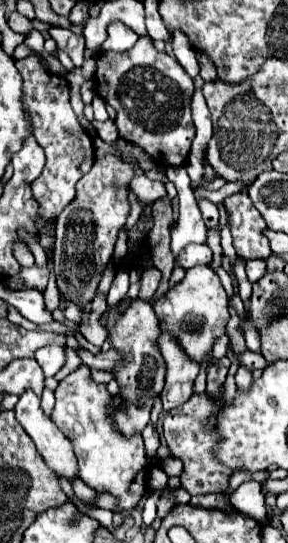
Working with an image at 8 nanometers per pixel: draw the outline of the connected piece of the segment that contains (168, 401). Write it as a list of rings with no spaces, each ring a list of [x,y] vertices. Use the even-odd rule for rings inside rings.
[[[162,333],[160,347],[162,347],[162,357],[168,365],[166,385],[164,385],[160,399],[162,399],[164,411],[170,411],[174,407],[184,405],[194,393],[194,381],[198,377],[200,365],[194,363],[192,359],[186,359],[178,343],[174,343],[174,339],[170,339],[170,335],[166,333]]]

